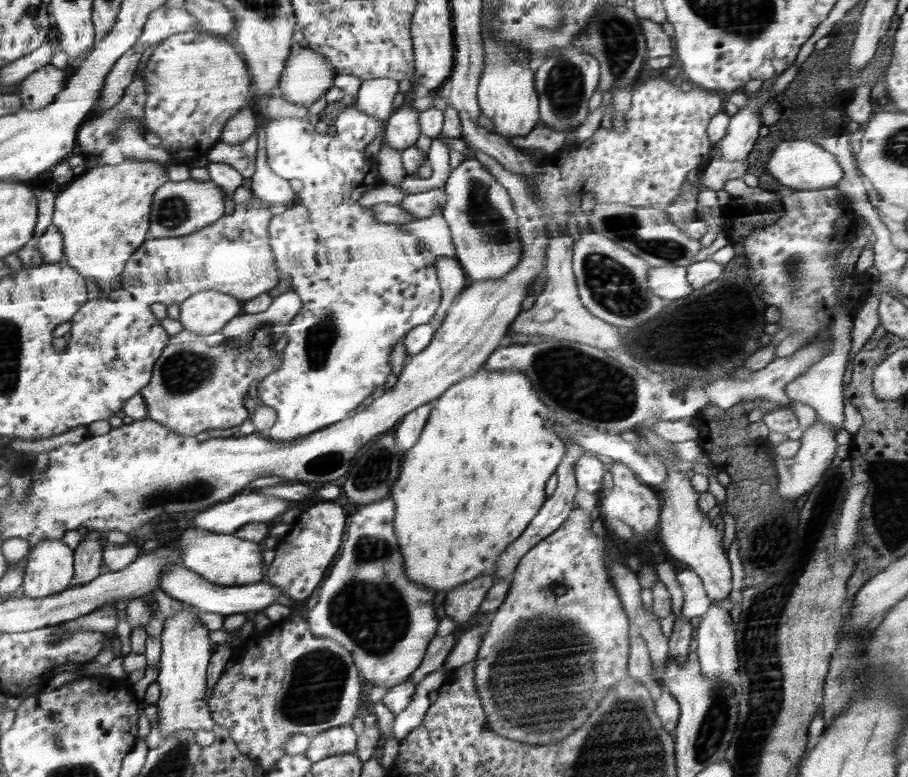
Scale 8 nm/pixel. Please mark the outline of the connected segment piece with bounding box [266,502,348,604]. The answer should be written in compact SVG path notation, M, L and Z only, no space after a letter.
M322 502L312 506L297 516L293 527L284 536L277 538L274 550L276 557L266 570L270 583L282 588L284 594L304 604L312 592L318 588L335 562L336 554L342 544L344 528L348 515L346 510L336 502Z

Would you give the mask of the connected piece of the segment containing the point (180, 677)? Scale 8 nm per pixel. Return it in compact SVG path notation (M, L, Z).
M197 607L182 609L174 617L165 620L163 639L163 657L160 666L158 683L162 688L160 705L160 727L164 738L182 732L182 729L215 730L218 722L214 720L213 711L209 705L209 668L212 665L216 651L212 647L210 628L200 621L200 610Z

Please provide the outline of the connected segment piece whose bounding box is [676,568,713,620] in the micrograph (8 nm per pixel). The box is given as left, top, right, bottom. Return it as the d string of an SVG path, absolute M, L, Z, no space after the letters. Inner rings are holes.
M690 568L676 573L676 576L676 580L682 588L682 594L684 594L682 615L688 620L694 618L694 616L704 615L713 599L706 594L702 579Z

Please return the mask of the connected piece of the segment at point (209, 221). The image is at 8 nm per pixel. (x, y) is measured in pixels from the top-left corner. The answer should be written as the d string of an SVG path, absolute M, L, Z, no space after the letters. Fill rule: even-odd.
M189 178L184 181L166 183L154 195L154 220L149 232L149 240L188 237L222 220L226 216L225 196L228 196L228 192L212 180L199 182Z

